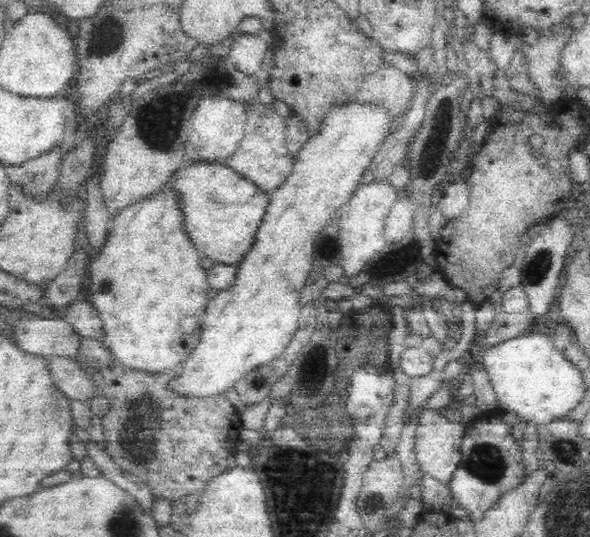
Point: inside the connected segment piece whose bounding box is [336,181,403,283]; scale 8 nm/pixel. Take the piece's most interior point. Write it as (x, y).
(360, 234)

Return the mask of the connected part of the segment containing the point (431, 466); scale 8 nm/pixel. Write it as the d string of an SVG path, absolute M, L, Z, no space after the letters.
M434 409L419 411L415 414L416 422L413 428L413 450L421 472L445 482L451 472L457 467L460 460L460 441L467 427L466 422L449 422L444 416Z

